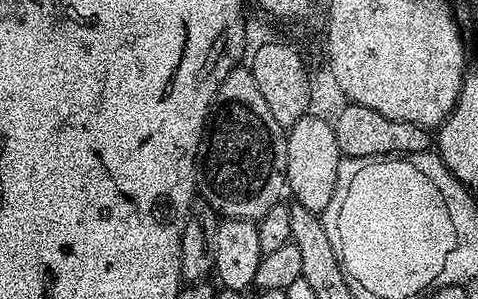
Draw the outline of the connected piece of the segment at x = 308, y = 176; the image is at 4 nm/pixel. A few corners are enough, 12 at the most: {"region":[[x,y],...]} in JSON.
{"region":[[331,123],[287,129],[287,191],[321,214],[341,159]]}

